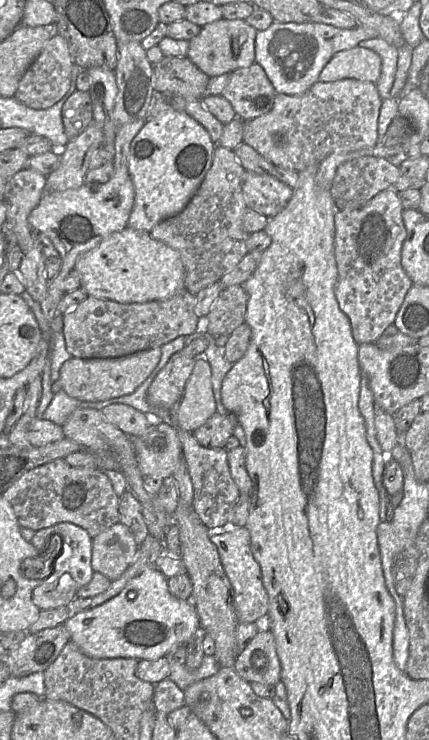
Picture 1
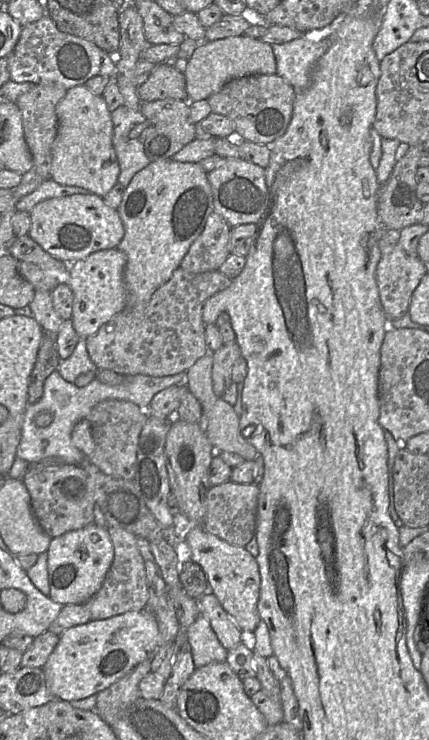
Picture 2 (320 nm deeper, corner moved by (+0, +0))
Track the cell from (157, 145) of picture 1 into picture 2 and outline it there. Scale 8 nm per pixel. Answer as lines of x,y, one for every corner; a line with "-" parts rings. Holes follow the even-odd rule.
172,158
150,162
138,171
124,188
117,210
124,226
124,236
117,248
127,256
124,270
126,307
146,306
153,293
171,278
175,269
180,267
183,257
202,232
207,217
213,212
207,173
199,163
179,162

